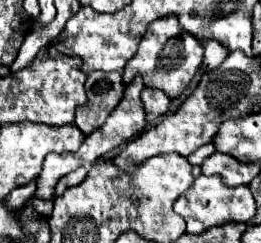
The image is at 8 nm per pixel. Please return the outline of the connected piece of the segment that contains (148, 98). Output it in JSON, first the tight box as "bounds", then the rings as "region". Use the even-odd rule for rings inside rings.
{"bounds":[141,88,171,122],"region":[[[151,88],[141,92],[141,100],[143,100],[145,114],[147,114],[147,122],[153,122],[153,120],[165,116],[169,110],[169,104],[171,104],[171,100],[163,92],[157,92]]]}

